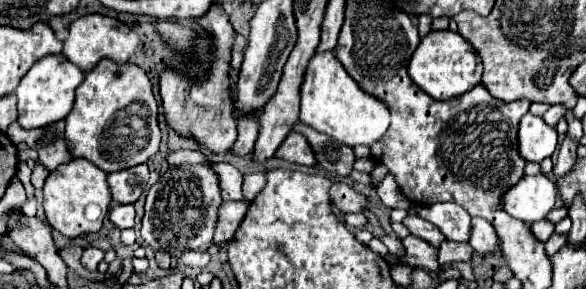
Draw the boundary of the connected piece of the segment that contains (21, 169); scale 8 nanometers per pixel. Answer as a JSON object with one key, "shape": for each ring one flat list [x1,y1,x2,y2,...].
{"shape":[[21,162,18,164,16,176,23,183,27,198,33,197,35,193,35,189,30,181,31,174,32,170,27,166,25,162]]}

